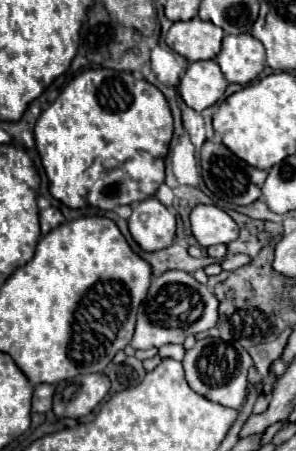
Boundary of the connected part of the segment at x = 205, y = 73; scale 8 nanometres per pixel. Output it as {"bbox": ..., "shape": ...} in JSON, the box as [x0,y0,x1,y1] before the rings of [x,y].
{"bbox":[179,60,227,110],"shape":[[[215,60],[191,62],[179,84],[179,94],[193,110],[213,106],[225,92],[227,80]]]}

